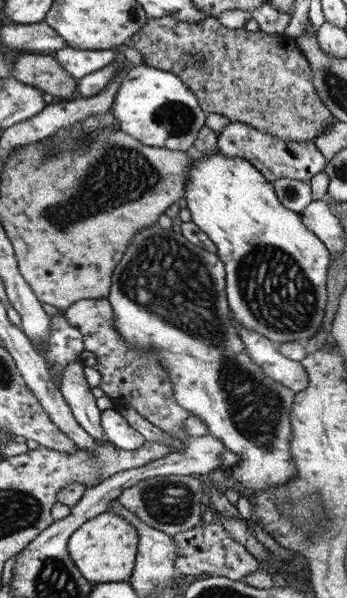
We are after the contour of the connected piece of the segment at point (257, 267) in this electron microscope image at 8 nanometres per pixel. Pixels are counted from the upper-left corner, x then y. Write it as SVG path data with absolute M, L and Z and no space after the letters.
M217 151L212 154L194 153L195 159L190 163L187 174L189 174L189 181L184 185L183 199L185 199L185 207L189 209L190 221L193 222L212 242L216 249L216 256L224 265L224 282L225 293L227 293L227 303L229 309L233 313L233 317L239 321L239 325L245 329L250 329L255 333L260 333L265 339L274 343L304 341L312 337L312 335L319 329L323 317L324 307L326 304L326 277L329 265L329 254L327 248L303 225L298 212L291 211L281 205L273 191L272 184L267 182L257 172L248 161L243 158L225 157L221 152Z

